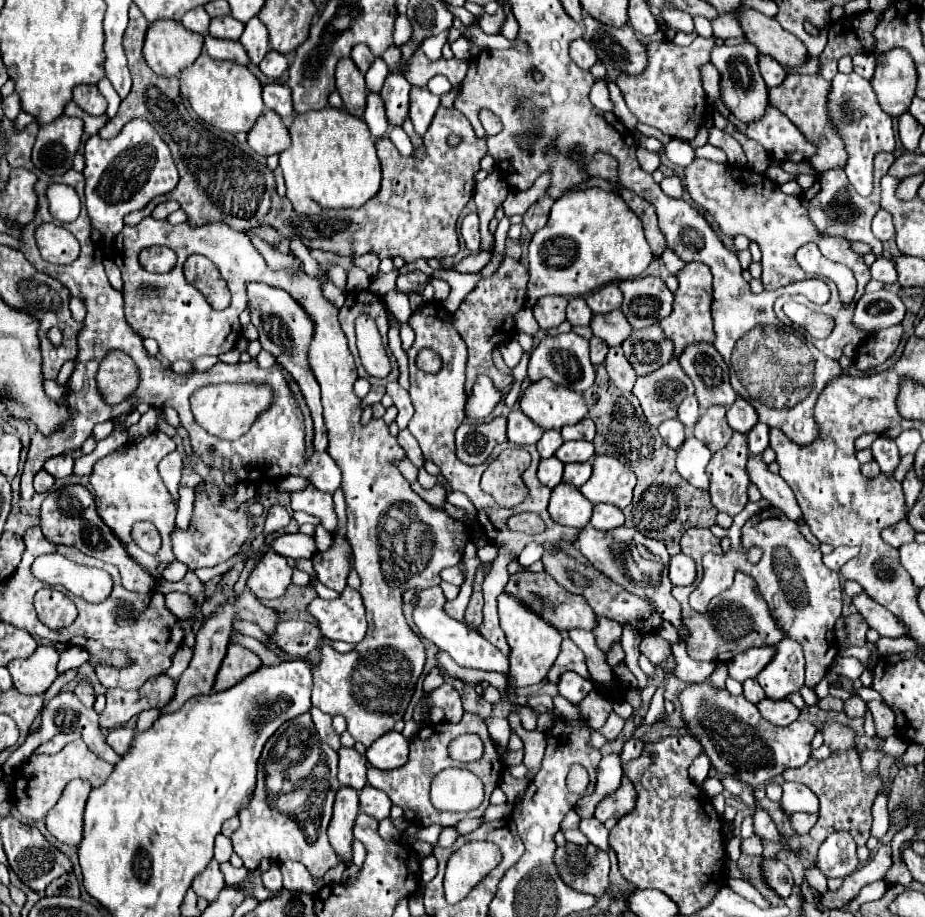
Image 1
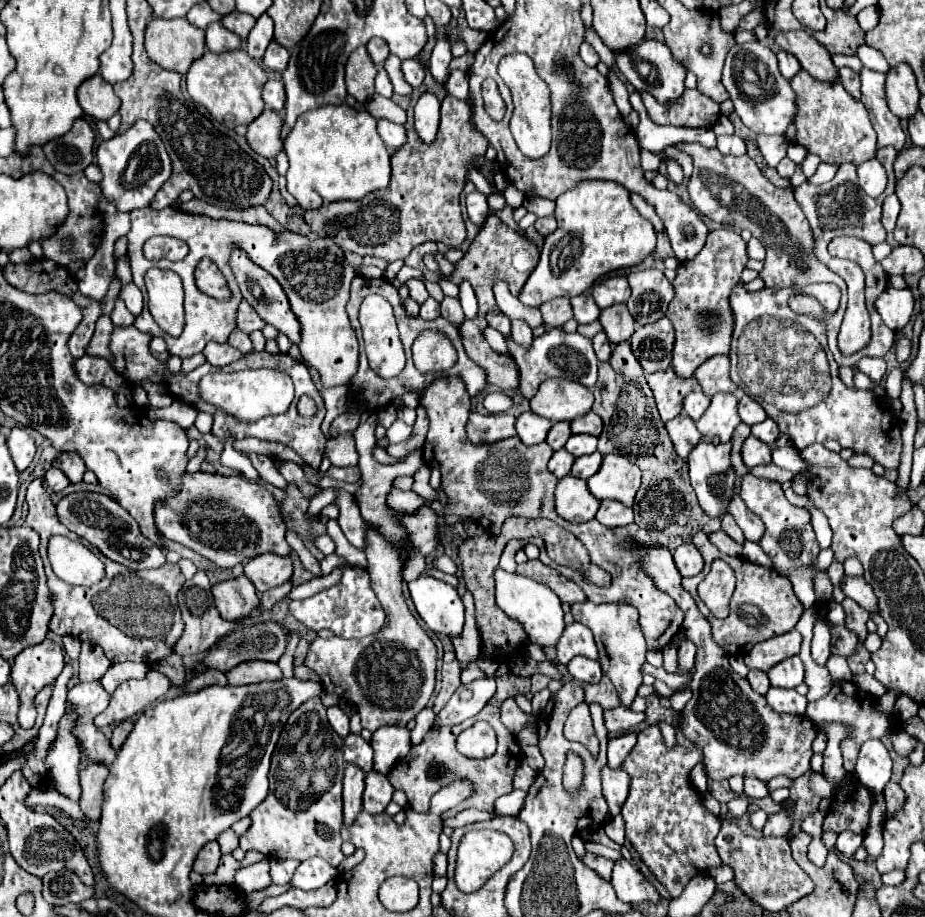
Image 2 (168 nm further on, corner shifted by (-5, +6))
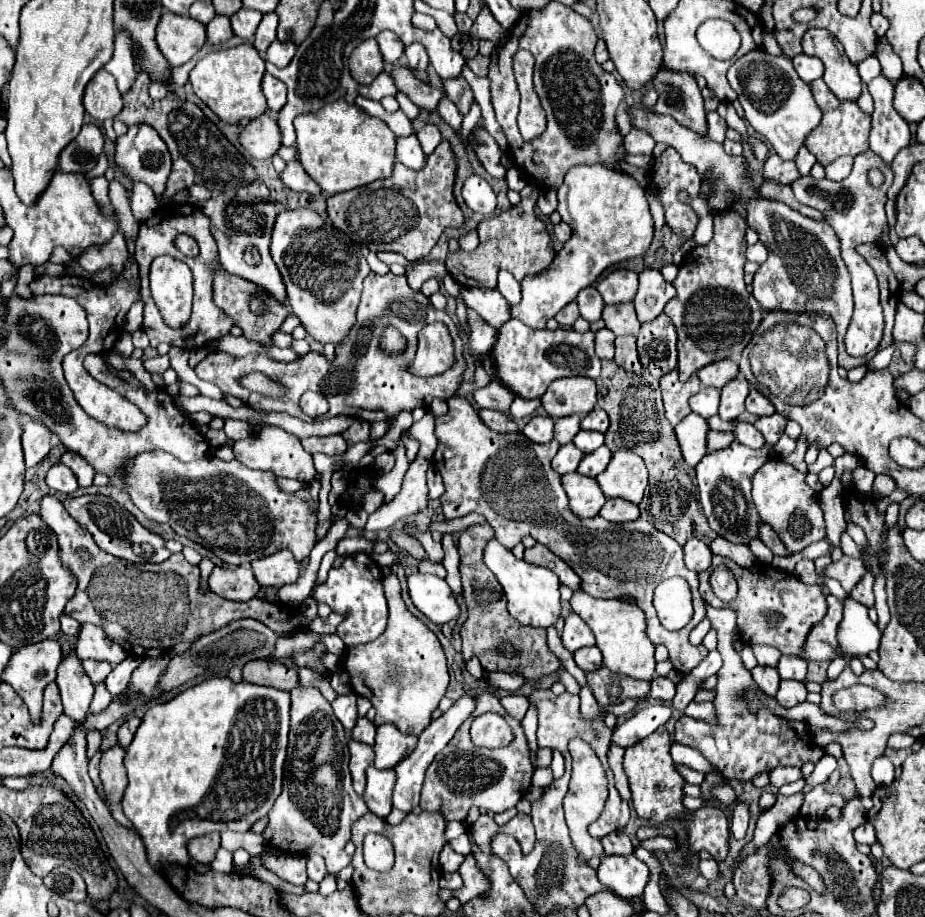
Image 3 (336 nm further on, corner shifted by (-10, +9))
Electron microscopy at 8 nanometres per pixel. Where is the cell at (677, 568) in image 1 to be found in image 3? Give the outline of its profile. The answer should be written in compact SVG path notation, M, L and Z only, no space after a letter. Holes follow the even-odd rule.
M691 538L683 546L683 550L685 550L685 566L689 570L703 572L703 570L707 570L711 566L711 556L713 554L711 554L711 550L709 550L709 546L705 542L701 542L697 538Z

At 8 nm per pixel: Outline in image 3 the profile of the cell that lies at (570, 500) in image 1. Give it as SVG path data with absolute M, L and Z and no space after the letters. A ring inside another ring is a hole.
M571 472L563 476L563 488L569 496L569 508L579 518L593 518L605 504L605 496L595 478Z

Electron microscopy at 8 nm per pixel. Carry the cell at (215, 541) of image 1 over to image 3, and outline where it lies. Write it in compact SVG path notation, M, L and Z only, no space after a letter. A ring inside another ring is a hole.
M145 452L135 458L123 482L135 506L149 520L169 524L177 534L211 550L225 564L239 566L243 562L253 562L269 554L275 554L283 548L291 550L295 560L301 562L305 556L309 556L311 548L315 546L317 516L305 500L297 498L295 494L281 492L275 484L273 472L251 470L237 460L223 462L217 456L209 456L197 462L181 462L167 452Z

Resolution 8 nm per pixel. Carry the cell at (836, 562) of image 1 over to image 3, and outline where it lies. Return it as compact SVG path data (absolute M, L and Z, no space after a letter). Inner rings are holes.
M781 656L777 664L777 672L781 680L805 680L807 676L807 662L799 656Z

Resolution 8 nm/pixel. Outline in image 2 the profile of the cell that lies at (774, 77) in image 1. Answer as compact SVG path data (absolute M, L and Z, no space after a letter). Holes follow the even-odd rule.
M778 51L778 53L776 53L776 57L778 57L780 73L782 73L782 75L786 75L786 79L792 79L792 77L802 69L802 67L800 67L800 63L798 63L798 59L796 59L794 55L786 53L786 51Z

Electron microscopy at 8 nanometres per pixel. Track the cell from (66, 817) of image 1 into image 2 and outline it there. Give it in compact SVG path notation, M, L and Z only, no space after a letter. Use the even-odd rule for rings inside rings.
M104 763L86 765L80 771L80 785L82 785L82 799L80 809L92 819L98 821L102 815L102 783L106 781L108 767Z

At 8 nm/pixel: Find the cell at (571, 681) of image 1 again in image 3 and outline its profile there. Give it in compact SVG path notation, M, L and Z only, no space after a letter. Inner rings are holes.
M595 646L581 648L579 652L575 652L575 662L583 672L593 672L599 666L603 666L603 656L601 656L599 648L595 648Z

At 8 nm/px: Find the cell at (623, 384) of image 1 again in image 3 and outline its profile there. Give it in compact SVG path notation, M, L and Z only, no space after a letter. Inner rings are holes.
M621 336L615 340L615 362L627 372L641 370L641 362L635 348L635 336Z

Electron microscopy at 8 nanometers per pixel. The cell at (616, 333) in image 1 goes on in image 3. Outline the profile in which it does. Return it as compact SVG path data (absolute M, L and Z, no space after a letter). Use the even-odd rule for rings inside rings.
M633 302L605 306L603 320L605 320L605 328L609 328L615 336L627 336L627 334L635 336L641 326L641 322L637 320Z

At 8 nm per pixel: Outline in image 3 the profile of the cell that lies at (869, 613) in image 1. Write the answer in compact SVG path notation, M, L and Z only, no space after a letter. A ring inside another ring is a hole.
M843 556L839 562L831 562L825 568L825 574L829 578L835 578L847 594L859 584L859 580L865 576L865 572L867 572L867 568L865 568L863 560L853 560L849 556Z

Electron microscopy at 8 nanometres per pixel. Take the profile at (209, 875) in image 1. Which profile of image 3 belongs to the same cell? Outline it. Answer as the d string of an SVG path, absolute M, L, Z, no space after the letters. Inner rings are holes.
M213 832L213 834L191 840L191 844L187 844L187 850L193 860L197 860L201 864L211 864L219 850L219 842L221 842L219 832Z

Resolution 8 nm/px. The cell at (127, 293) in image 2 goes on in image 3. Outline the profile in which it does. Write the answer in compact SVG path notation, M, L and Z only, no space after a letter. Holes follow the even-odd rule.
M137 300L137 302L131 306L131 310L129 310L129 314L127 314L127 320L125 320L127 332L135 332L135 330L141 328L141 322L143 322L143 308L145 308L143 300Z

